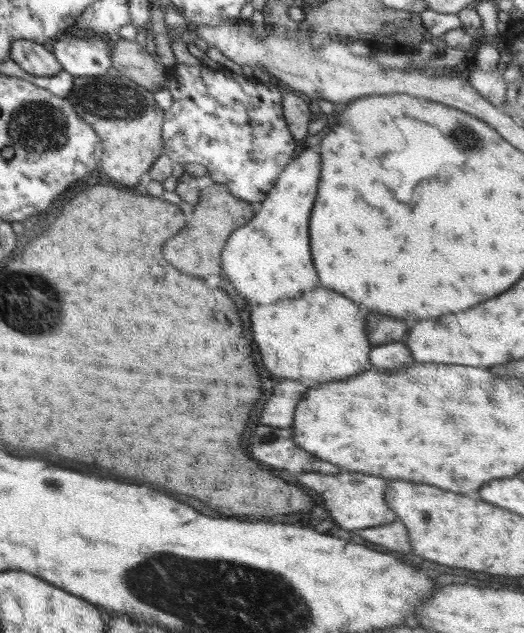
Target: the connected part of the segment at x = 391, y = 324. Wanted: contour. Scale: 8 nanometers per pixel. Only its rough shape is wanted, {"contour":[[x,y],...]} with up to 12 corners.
{"contour":[[380,313],[366,317],[368,342],[377,346],[406,338],[408,324]]}

